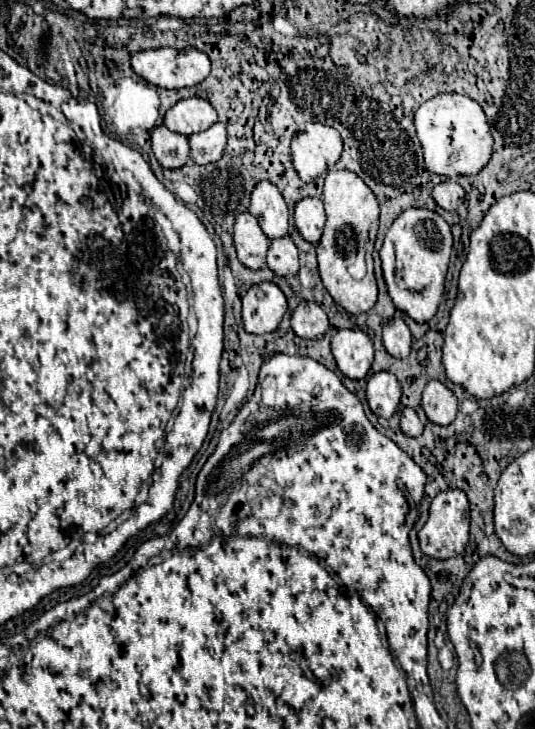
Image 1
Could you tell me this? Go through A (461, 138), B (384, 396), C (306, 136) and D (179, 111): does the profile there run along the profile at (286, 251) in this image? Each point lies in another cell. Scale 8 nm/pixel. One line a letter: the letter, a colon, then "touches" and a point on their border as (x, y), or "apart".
A: apart
B: apart
C: apart
D: apart

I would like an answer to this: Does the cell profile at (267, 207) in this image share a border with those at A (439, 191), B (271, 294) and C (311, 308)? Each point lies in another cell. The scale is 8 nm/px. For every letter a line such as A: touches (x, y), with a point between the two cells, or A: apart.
A: apart
B: apart
C: apart

